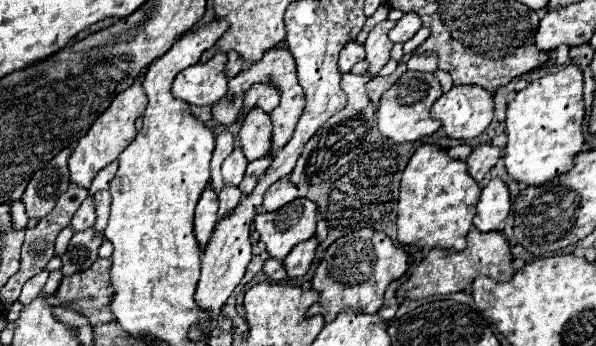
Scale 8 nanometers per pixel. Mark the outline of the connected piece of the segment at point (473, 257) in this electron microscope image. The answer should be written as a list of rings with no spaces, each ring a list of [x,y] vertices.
[[[471,230],[467,234],[467,248],[461,252],[443,252],[439,248],[431,250],[421,264],[413,270],[413,274],[399,286],[397,290],[397,298],[399,300],[419,300],[419,298],[427,298],[427,296],[435,296],[435,294],[453,294],[453,292],[461,292],[465,288],[469,288],[469,284],[479,276],[485,274],[497,282],[507,282],[513,276],[513,266],[511,266],[511,252],[509,252],[509,244],[503,238],[503,234],[499,232],[479,232],[479,230]]]

